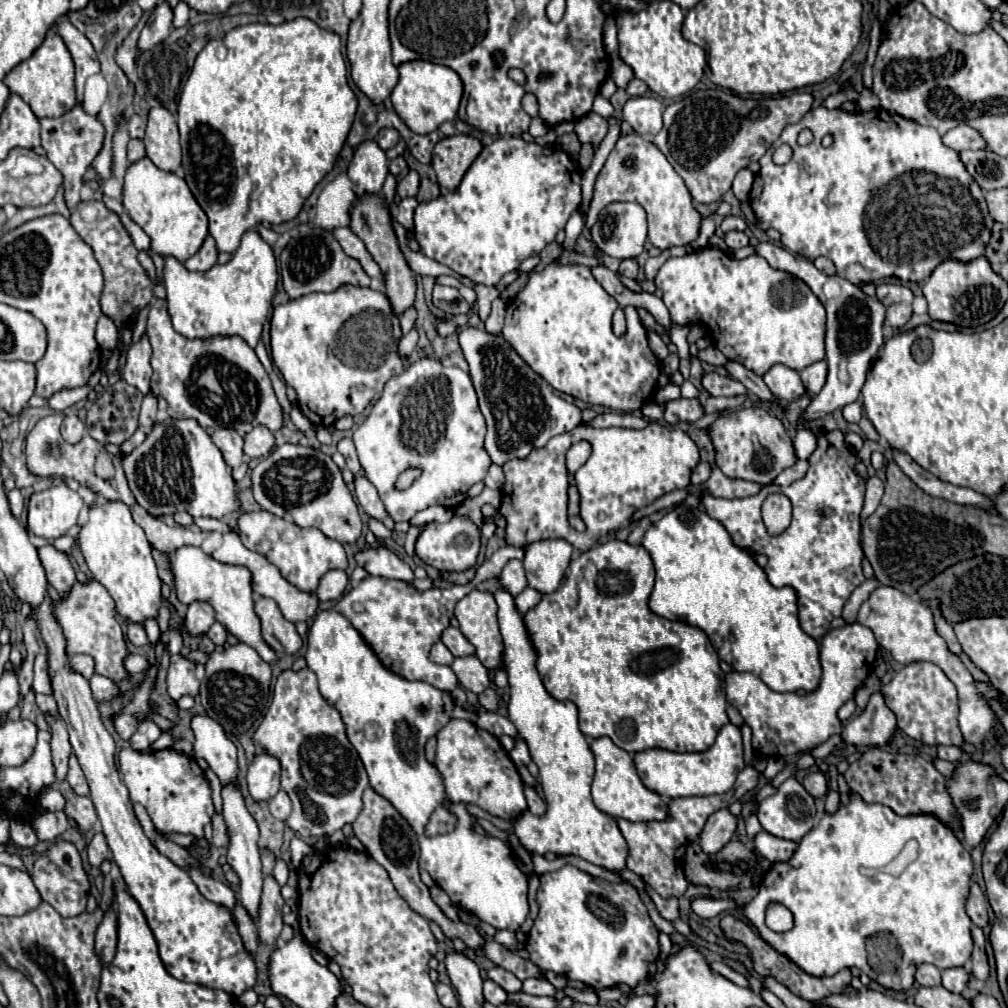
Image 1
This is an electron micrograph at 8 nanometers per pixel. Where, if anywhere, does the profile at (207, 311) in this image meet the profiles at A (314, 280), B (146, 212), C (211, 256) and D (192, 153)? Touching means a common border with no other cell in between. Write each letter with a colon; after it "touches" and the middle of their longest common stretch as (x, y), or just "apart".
A: touches (278, 266)
B: touches (174, 257)
C: touches (198, 270)
D: touches (241, 238)

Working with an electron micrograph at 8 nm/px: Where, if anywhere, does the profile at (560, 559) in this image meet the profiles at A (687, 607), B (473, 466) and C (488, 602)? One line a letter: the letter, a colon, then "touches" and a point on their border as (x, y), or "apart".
A: apart
B: apart
C: apart

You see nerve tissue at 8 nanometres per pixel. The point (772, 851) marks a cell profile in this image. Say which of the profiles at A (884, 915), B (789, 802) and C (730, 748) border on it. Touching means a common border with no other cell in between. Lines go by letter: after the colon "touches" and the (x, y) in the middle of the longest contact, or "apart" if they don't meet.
A: touches (788, 859)
B: touches (779, 837)
C: apart

